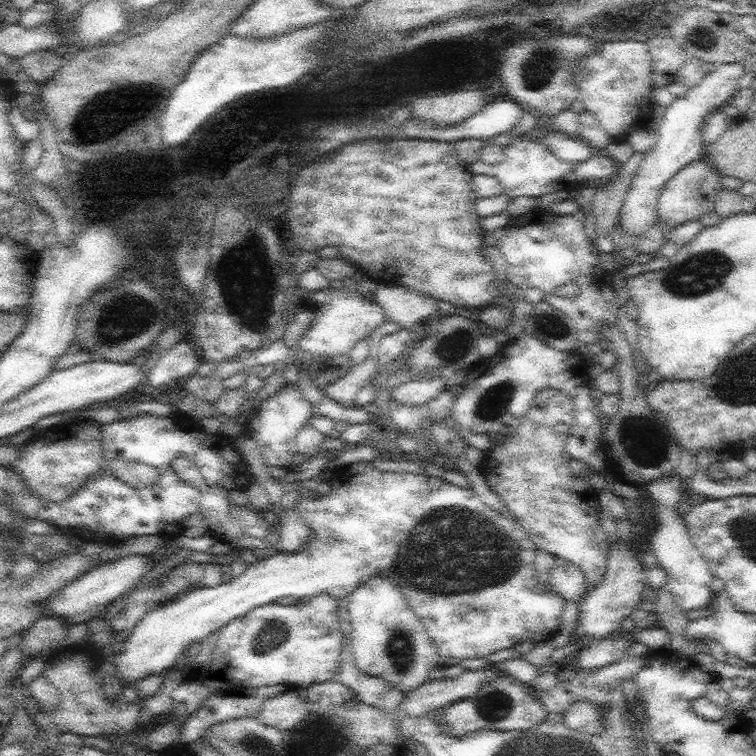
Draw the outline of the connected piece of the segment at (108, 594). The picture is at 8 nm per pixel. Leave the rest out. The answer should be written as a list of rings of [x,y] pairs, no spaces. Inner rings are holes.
[[[130,555],[126,558],[119,558],[112,562],[98,565],[84,576],[78,577],[72,584],[65,586],[62,590],[55,592],[48,600],[45,600],[45,611],[43,617],[56,615],[66,619],[71,626],[74,624],[87,623],[99,613],[102,613],[110,601],[116,600],[119,596],[126,595],[134,584],[140,582],[150,570],[155,567],[156,560],[144,555]]]

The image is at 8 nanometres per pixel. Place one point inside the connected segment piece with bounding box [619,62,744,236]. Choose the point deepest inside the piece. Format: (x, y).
(681, 140)

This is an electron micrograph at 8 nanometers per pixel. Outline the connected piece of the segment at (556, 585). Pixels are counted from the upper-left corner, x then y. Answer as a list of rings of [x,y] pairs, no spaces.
[[[559,557],[555,558],[548,585],[552,591],[562,596],[564,601],[579,601],[587,593],[584,571],[577,564]]]

